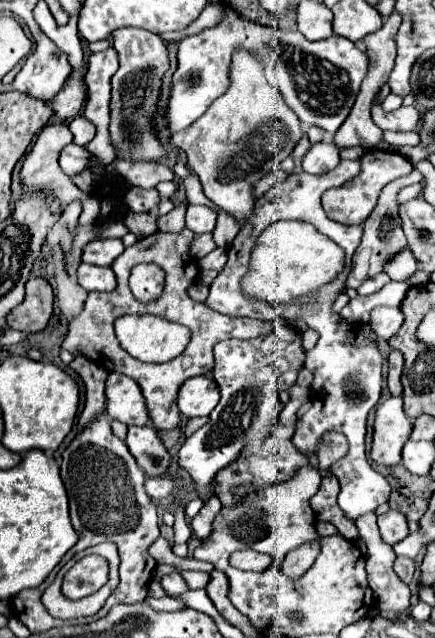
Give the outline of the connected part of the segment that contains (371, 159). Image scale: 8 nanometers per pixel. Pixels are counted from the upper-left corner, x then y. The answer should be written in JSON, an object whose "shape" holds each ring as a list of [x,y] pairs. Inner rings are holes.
{"shape":[[[381,149],[381,159],[375,155],[375,151],[369,151],[359,161],[361,161],[361,171],[359,171],[359,175],[355,179],[351,179],[351,183],[329,189],[323,195],[323,209],[325,209],[327,217],[337,221],[337,223],[347,223],[347,225],[363,223],[369,217],[369,213],[373,211],[373,207],[375,207],[375,203],[377,203],[377,199],[381,195],[381,189],[387,183],[391,183],[393,179],[405,177],[405,175],[409,175],[413,171],[413,165],[407,159],[403,159],[399,153],[383,151],[383,149]]]}

